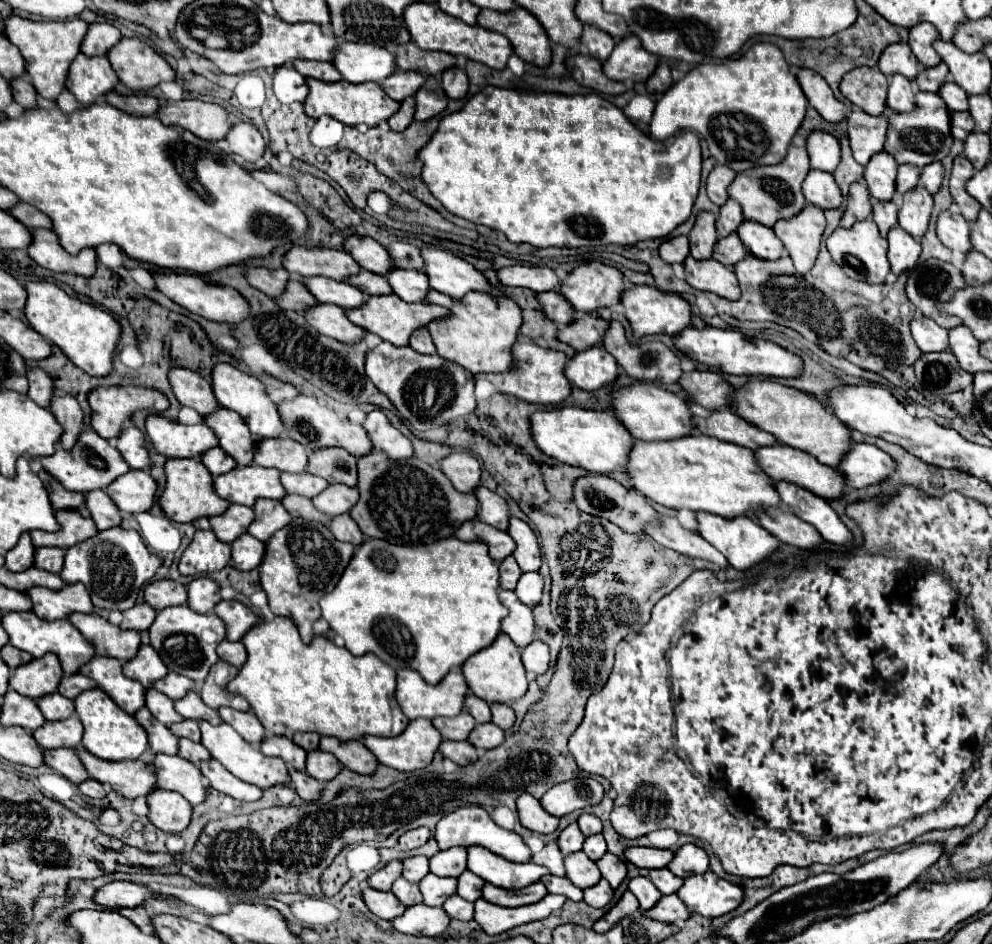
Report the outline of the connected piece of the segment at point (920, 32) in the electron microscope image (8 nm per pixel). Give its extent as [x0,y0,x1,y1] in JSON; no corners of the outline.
[908,24,942,68]

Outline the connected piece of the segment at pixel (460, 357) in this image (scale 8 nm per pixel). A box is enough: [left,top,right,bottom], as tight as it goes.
[426,288,522,374]

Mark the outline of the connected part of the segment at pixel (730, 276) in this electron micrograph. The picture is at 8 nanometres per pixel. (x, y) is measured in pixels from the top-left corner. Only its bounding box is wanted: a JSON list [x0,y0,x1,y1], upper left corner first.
[686,258,740,300]

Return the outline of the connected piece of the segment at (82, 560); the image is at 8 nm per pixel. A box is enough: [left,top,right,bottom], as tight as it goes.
[60,526,162,610]

